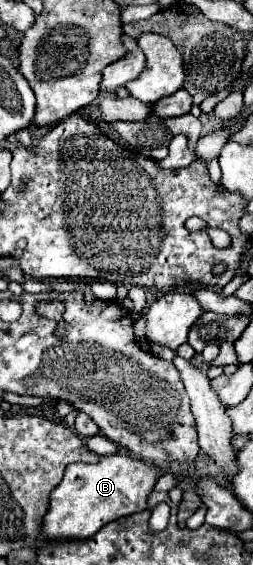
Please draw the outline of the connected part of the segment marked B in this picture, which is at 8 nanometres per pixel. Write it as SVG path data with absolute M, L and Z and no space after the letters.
M121 454L101 456L95 464L69 464L57 490L51 494L49 512L43 520L43 536L49 540L91 538L105 524L147 510L147 496L153 492L157 478L163 476L155 464Z

